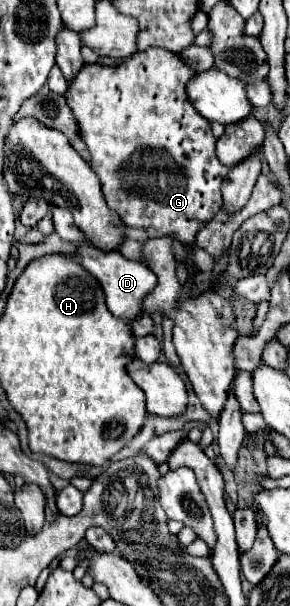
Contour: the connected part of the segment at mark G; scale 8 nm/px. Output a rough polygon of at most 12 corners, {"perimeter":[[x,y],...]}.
{"perimeter":[[167,49],[69,83],[107,205],[185,245],[229,169]]}

